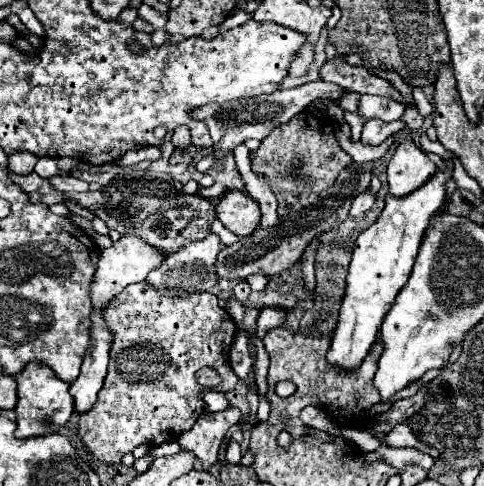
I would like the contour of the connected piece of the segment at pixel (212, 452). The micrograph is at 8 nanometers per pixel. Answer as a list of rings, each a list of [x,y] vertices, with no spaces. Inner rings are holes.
[[[228,407],[220,413],[204,413],[198,423],[190,431],[184,431],[178,437],[178,443],[192,451],[200,461],[204,461],[204,469],[208,469],[218,459],[218,449],[228,433],[228,429],[240,421],[240,409]]]

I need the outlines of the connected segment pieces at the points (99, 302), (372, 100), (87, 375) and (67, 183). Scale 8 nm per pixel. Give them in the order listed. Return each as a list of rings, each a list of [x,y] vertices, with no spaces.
[[[122,235],[122,239],[118,243],[114,243],[110,249],[104,249],[100,253],[98,269],[96,269],[94,279],[90,283],[90,299],[92,299],[94,311],[102,311],[102,307],[106,307],[106,303],[114,295],[118,295],[126,285],[146,281],[148,271],[158,267],[158,263],[162,263],[162,259],[164,259],[162,251],[150,247],[148,243],[144,243],[142,239],[138,239],[134,235]]]
[[[362,95],[360,97],[360,109],[358,113],[366,119],[370,117],[382,117],[384,121],[394,121],[394,119],[400,119],[402,113],[404,113],[406,107],[402,107],[400,101],[396,99],[390,99],[390,97],[376,97],[376,95]]]
[[[92,313],[92,329],[90,329],[90,347],[84,355],[82,371],[78,379],[70,385],[70,393],[74,397],[76,413],[88,413],[96,399],[98,391],[102,389],[102,381],[106,377],[108,367],[108,351],[110,351],[110,331],[106,331],[106,323],[102,313]]]
[[[56,175],[50,179],[50,183],[58,189],[58,191],[64,191],[64,193],[80,193],[80,191],[88,191],[90,189],[90,183],[88,181],[82,181],[74,175]]]

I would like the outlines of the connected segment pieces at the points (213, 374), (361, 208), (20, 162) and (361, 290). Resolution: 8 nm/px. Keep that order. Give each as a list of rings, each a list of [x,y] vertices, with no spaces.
[[[204,367],[196,373],[198,383],[207,388],[207,386],[217,386],[220,383],[220,377],[215,369]]]
[[[370,189],[362,191],[360,195],[354,197],[354,201],[352,201],[352,209],[350,209],[350,215],[352,215],[352,217],[358,217],[358,215],[366,213],[366,211],[374,205],[374,201],[376,201],[376,197],[374,197],[374,193],[372,193]]]
[[[14,153],[8,157],[8,167],[12,173],[16,175],[28,175],[34,171],[34,165],[36,165],[36,157],[30,155],[30,153]]]
[[[444,159],[444,163],[444,169],[438,169],[422,187],[418,187],[410,195],[386,195],[386,205],[380,217],[368,229],[360,231],[352,247],[352,261],[346,275],[346,293],[326,355],[332,367],[344,371],[358,369],[370,347],[378,341],[382,321],[412,273],[412,265],[418,255],[426,227],[430,227],[434,211],[438,211],[446,199],[446,181],[452,177],[454,159]]]

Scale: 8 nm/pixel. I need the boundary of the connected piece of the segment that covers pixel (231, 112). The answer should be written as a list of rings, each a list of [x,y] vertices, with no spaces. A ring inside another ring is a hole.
[[[312,81],[306,85],[294,87],[294,89],[274,91],[274,93],[252,97],[252,99],[232,99],[232,101],[224,101],[224,103],[208,103],[204,107],[196,107],[194,111],[190,111],[190,117],[206,123],[210,135],[214,137],[214,147],[212,147],[212,153],[208,153],[204,159],[200,159],[194,165],[194,169],[198,173],[208,173],[208,169],[218,165],[228,153],[232,153],[232,149],[236,145],[244,143],[246,139],[262,141],[274,127],[288,123],[296,113],[304,111],[304,107],[308,107],[318,97],[330,95],[330,99],[338,101],[342,97],[342,93],[344,93],[342,87],[334,87],[332,83],[324,83],[324,81]],[[218,143],[222,143],[222,147],[218,147]]]

